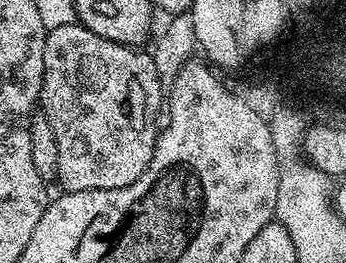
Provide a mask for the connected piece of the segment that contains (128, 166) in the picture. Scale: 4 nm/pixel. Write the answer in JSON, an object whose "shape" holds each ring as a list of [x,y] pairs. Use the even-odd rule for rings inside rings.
{"shape":[[[80,23],[48,30],[43,47],[39,109],[45,114],[47,123],[51,123],[51,131],[55,131],[58,151],[55,177],[61,180],[60,188],[64,192],[127,187],[147,171],[159,136],[157,112],[163,109],[163,86],[161,76],[155,71],[153,54],[117,45]]]}

